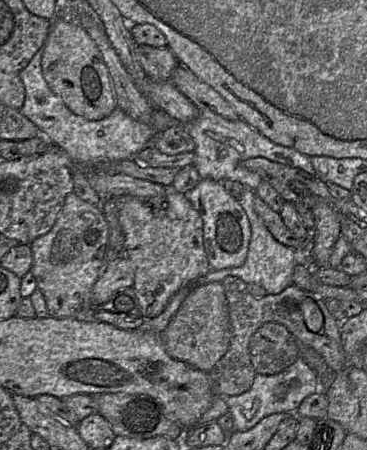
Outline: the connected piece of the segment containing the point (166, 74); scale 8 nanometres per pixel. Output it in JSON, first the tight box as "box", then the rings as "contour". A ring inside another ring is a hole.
{"box":[136,45,179,82],"contour":[[[136,45],[136,56],[146,77],[154,82],[170,81],[174,69],[179,64],[167,46]]]}

